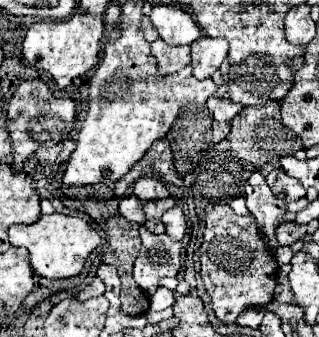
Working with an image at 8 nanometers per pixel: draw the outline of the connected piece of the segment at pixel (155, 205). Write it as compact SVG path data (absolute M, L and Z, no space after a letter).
M166 198L166 200L152 200L144 204L144 214L146 214L146 228L154 234L162 234L164 232L164 224L162 224L162 214L166 210L170 210L174 206L174 198Z

